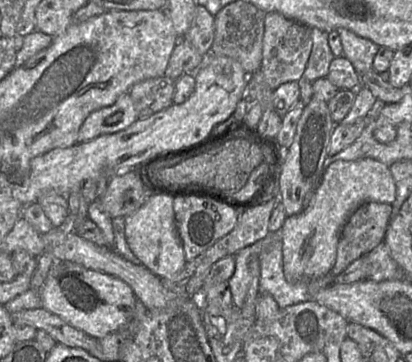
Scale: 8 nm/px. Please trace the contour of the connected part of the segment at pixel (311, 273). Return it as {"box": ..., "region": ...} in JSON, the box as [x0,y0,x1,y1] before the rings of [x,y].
{"box":[282,158,396,281],"region":[[[372,158],[338,160],[326,170],[322,185],[306,209],[287,216],[282,226],[283,268],[289,281],[326,276],[334,266],[341,231],[350,216],[364,203],[392,204],[396,185],[390,167]]]}

